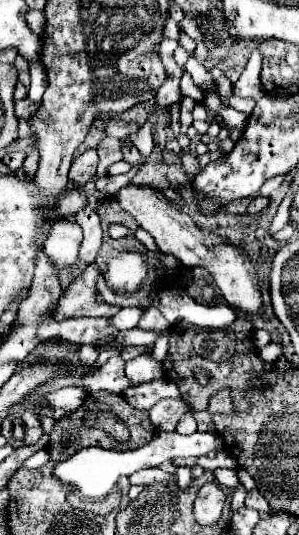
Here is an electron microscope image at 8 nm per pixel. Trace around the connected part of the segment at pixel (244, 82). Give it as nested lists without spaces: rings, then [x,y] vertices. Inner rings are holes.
[[[258,49],[252,51],[250,59],[248,59],[248,65],[244,69],[244,73],[240,75],[238,83],[234,85],[234,93],[238,97],[252,97],[257,100],[266,95],[262,89],[260,77],[260,67],[262,67],[262,53]]]

